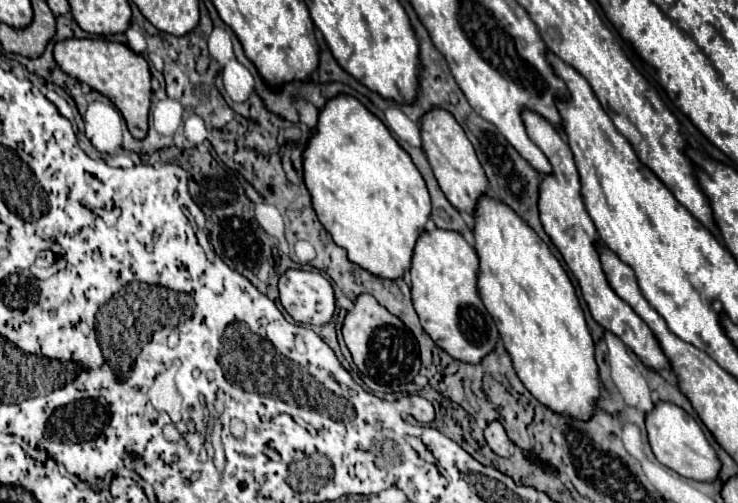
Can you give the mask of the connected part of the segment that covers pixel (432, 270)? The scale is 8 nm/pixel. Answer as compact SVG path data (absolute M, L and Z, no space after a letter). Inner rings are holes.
M441 228L425 232L417 240L409 274L413 282L413 306L421 326L441 350L465 364L479 364L495 350L499 332L477 290L479 256L459 232L445 232Z

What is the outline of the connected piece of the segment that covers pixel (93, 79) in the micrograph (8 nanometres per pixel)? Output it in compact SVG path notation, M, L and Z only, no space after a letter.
M69 38L55 42L53 46L53 56L59 68L77 78L79 82L87 84L89 88L105 94L123 114L129 132L135 138L145 138L147 134L147 114L149 114L149 104L151 104L151 74L149 74L149 64L147 60L133 52L129 46L121 42L109 42L103 38Z

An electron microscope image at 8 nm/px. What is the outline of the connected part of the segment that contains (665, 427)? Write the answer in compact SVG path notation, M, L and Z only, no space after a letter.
M657 402L655 410L647 414L647 436L655 458L675 470L683 478L693 478L699 482L713 482L719 478L721 460L709 440L705 438L701 426L679 406L669 402Z

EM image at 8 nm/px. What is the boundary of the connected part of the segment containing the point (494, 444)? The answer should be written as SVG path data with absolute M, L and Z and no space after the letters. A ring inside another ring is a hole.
M491 422L487 428L485 428L485 440L489 444L489 448L499 454L499 456L505 456L509 458L511 456L511 450L513 450L513 444L509 442L503 426L499 422Z

